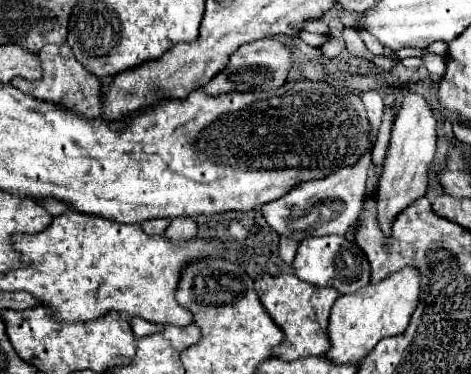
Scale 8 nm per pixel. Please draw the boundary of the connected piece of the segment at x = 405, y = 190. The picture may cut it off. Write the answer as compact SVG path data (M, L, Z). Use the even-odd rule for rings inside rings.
M421 93L405 95L397 111L397 117L395 117L395 125L391 131L391 143L389 143L389 155L385 159L383 175L377 187L379 221L385 233L389 233L391 221L401 209L411 205L417 197L425 195L427 171L429 171L429 165L433 163L435 143L437 143L437 121L433 117L429 103L425 101Z

